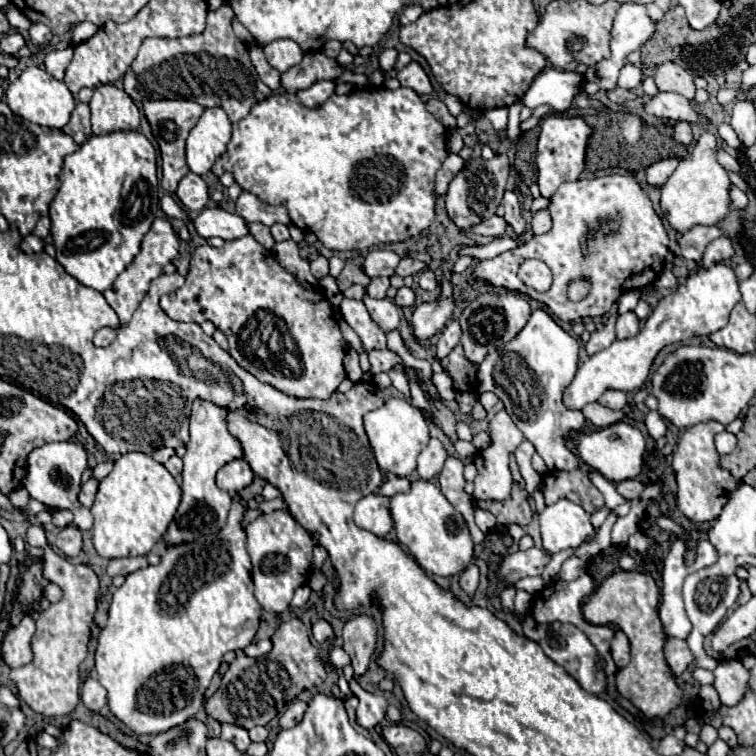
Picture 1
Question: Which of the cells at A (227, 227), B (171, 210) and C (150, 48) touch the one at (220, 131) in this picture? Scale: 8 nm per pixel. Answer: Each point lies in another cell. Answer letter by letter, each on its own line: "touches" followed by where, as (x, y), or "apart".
A: apart
B: apart
C: touches (222, 109)

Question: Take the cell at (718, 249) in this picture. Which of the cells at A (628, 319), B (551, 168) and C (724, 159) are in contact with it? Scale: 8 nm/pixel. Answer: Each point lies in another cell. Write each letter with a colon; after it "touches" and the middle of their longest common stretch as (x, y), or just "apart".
A: apart
B: apart
C: apart

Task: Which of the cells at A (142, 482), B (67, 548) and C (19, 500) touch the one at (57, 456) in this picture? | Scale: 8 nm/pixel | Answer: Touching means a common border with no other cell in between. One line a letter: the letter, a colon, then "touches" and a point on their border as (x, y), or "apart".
A: touches (93, 519)
B: touches (77, 526)
C: touches (26, 490)

